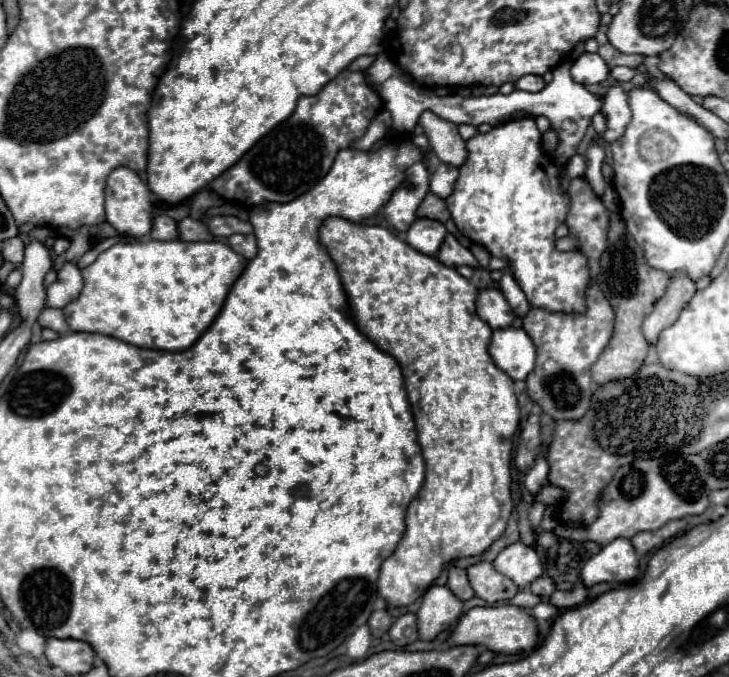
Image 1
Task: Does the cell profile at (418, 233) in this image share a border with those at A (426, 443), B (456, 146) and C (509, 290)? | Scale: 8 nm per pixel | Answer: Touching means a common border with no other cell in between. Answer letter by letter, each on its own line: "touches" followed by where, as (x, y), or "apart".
A: touches (418, 250)
B: apart
C: apart

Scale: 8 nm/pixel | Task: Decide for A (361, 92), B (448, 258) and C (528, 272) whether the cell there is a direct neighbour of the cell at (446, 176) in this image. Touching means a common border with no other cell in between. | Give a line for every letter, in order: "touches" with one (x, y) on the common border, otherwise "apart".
A: apart
B: apart
C: touches (454, 184)

